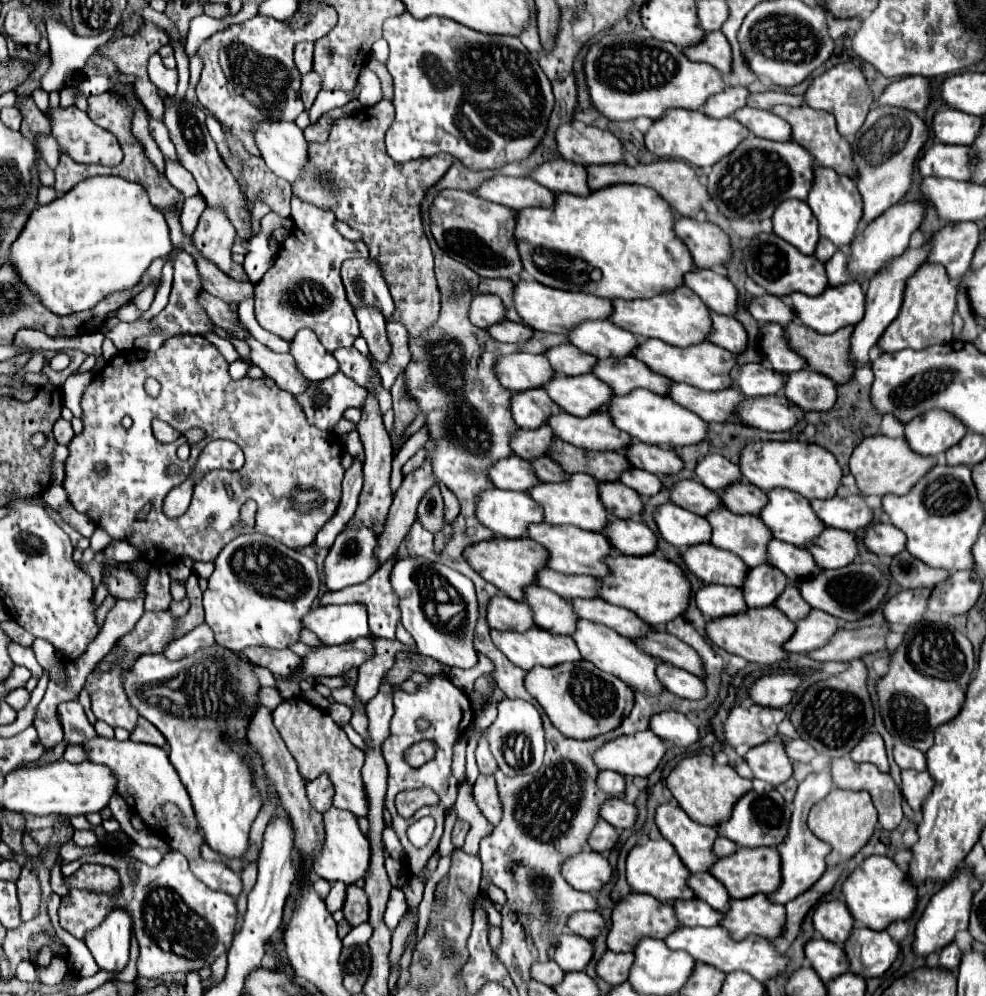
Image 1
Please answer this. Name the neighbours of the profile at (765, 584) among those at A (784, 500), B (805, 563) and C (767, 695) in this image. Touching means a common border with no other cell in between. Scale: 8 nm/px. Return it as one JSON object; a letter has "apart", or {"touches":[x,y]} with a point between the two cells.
{"A":"apart","B":{"touches":[779,570]},"C":"apart"}

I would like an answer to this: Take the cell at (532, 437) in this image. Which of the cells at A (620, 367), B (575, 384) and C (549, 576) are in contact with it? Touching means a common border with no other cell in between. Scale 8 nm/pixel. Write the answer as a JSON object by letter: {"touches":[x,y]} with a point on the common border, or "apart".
{"A":"apart","B":"apart","C":"apart"}

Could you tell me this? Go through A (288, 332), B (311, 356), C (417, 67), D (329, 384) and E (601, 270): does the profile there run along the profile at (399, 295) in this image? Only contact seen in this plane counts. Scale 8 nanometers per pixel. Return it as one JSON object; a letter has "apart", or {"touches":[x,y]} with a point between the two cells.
{"A":{"touches":[315,205]},"B":"apart","C":{"touches":[411,159]},"D":"apart","E":"apart"}

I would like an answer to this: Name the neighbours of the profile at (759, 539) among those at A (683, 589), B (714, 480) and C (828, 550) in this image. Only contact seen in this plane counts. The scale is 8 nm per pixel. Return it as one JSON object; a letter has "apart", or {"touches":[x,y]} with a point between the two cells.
{"A":"apart","B":"apart","C":"apart"}

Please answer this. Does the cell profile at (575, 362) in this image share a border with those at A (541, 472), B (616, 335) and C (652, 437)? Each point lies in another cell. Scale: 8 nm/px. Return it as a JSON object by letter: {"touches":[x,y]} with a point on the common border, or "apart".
{"A":"apart","B":{"touches":[582,350]},"C":"apart"}

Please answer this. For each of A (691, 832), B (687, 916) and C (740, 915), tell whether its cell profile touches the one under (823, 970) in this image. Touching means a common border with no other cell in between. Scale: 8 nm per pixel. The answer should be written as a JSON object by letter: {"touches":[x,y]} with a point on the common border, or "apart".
{"A":"apart","B":"apart","C":"apart"}

